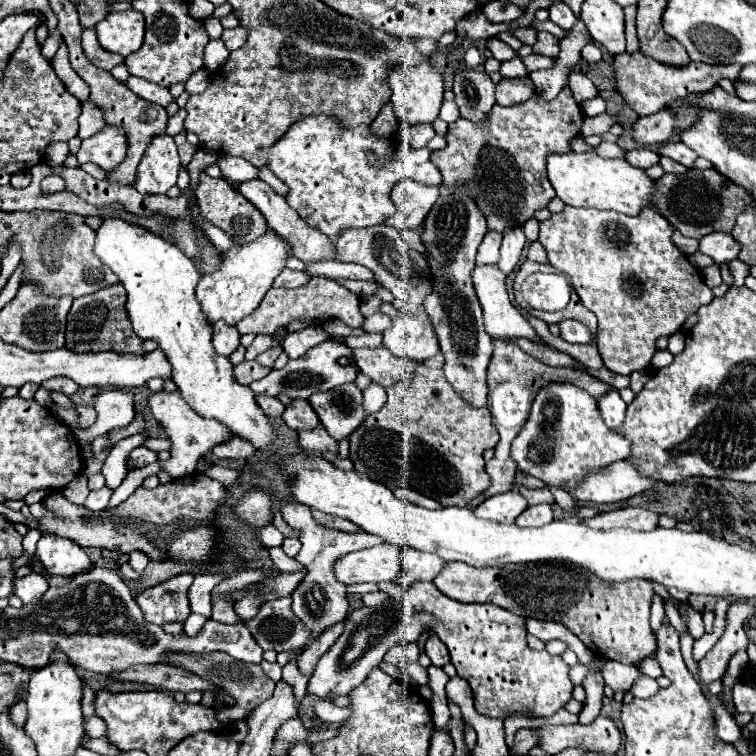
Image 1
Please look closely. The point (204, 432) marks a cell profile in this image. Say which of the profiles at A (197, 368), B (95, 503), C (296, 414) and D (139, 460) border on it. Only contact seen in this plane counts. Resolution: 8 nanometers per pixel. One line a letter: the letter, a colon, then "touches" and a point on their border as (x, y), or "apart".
A: touches (204, 415)
B: touches (109, 498)
C: apart
D: touches (144, 465)

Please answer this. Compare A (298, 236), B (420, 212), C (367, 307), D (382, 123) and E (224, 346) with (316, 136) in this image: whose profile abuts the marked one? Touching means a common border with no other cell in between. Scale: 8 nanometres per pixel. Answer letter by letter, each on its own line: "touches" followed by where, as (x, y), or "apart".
A: touches (307, 223)
B: touches (393, 201)
C: apart
D: touches (379, 135)
E: apart

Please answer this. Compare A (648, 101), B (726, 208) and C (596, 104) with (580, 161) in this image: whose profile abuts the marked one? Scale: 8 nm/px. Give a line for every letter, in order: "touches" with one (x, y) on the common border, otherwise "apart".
A: apart
B: touches (652, 193)
C: apart

